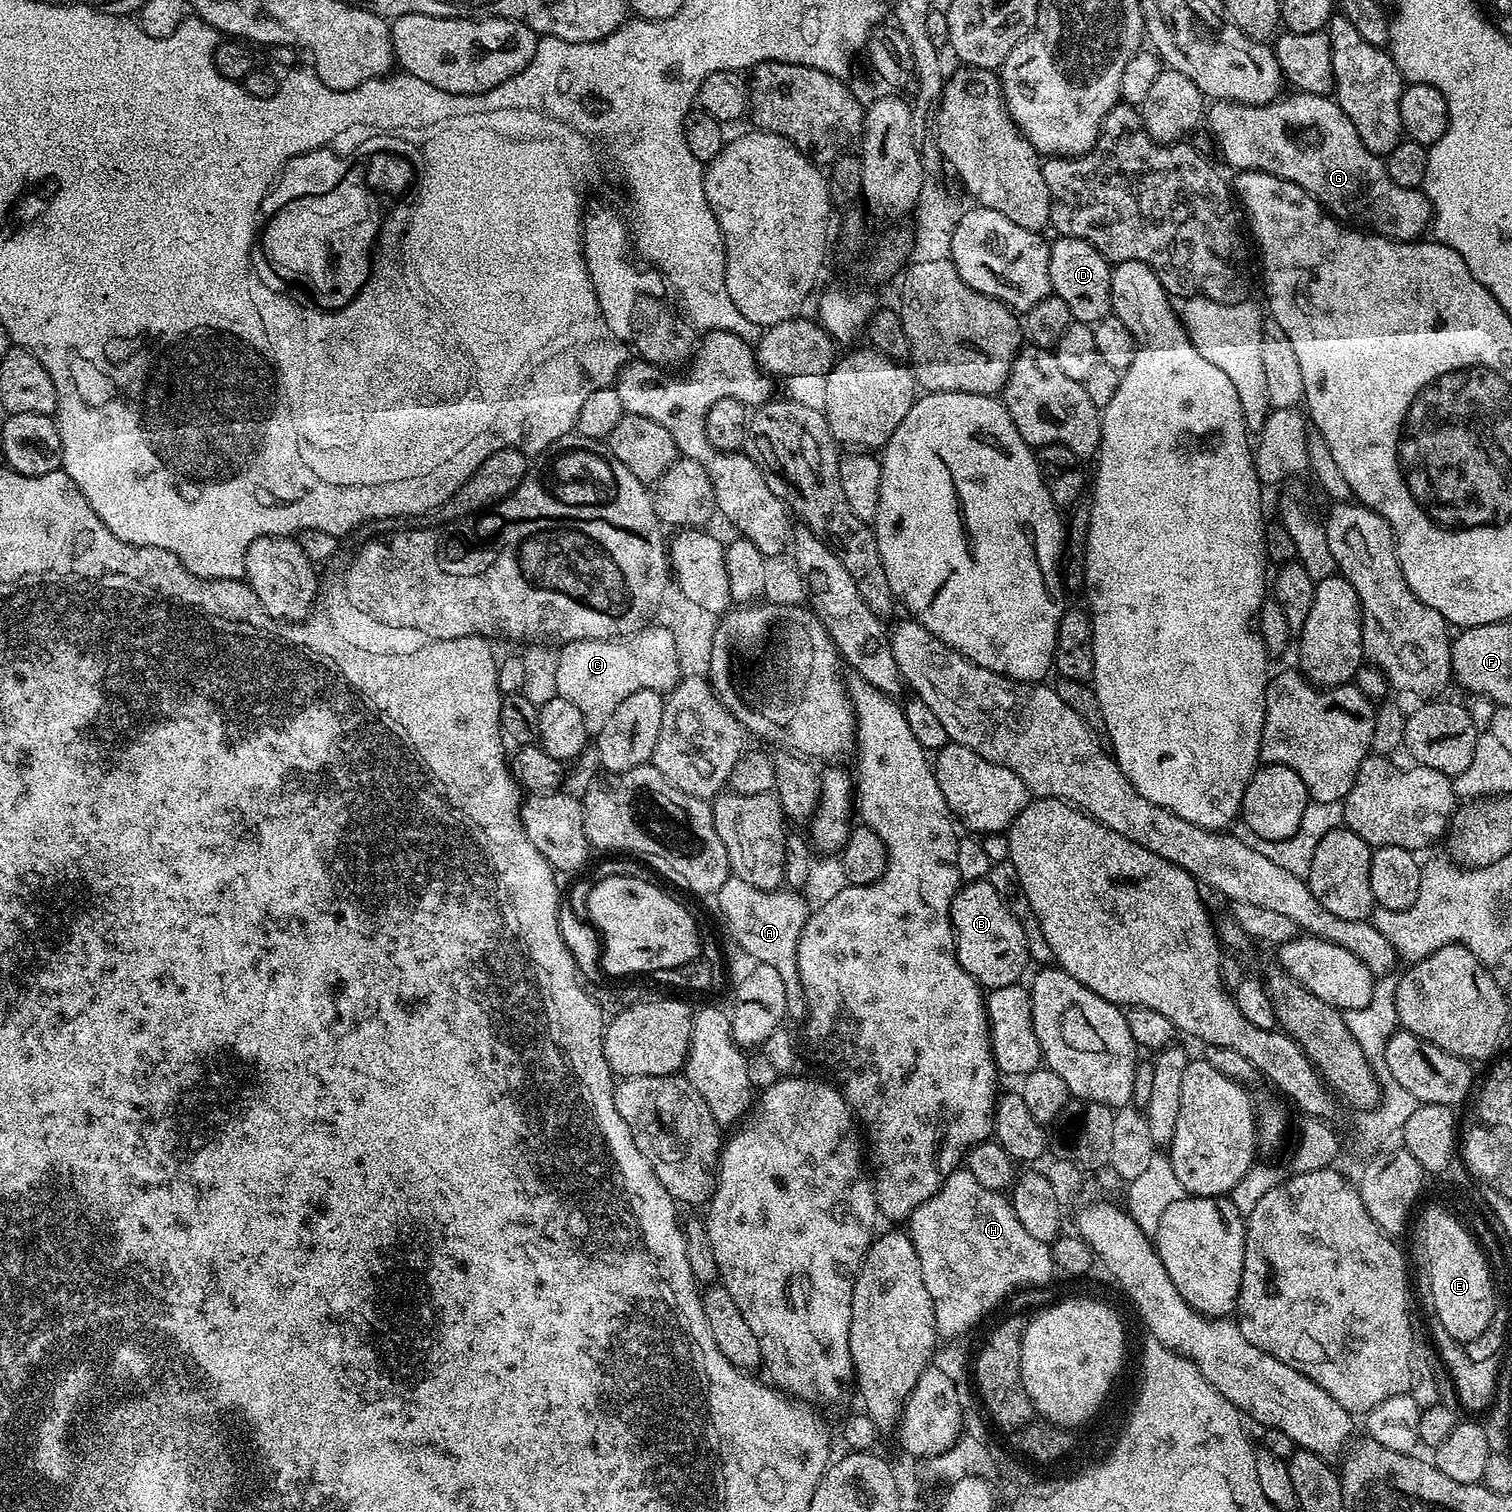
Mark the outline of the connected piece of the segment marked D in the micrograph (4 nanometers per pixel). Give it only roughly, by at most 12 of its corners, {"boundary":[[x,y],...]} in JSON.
{"boundary":[[1090,242],[1050,244],[1052,292],[1073,321],[1112,312],[1113,265]]}

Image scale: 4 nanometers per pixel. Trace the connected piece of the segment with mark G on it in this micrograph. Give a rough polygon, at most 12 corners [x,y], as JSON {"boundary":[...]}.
{"boundary":[[1331,95],[1215,101],[1232,170],[1306,190],[1337,220],[1394,240],[1432,203],[1398,186]]}

